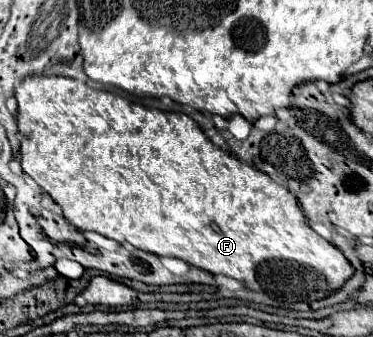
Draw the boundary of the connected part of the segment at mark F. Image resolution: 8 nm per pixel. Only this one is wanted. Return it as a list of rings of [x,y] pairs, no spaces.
[[[26,76],[22,84],[16,88],[16,100],[18,100],[18,130],[24,136],[22,146],[20,146],[20,156],[22,156],[22,170],[46,192],[52,196],[52,200],[62,208],[64,218],[74,224],[78,230],[88,232],[94,230],[106,238],[112,238],[120,244],[132,244],[134,248],[148,250],[158,256],[174,256],[180,258],[196,268],[202,268],[210,274],[224,274],[228,278],[238,280],[242,286],[256,290],[256,292],[266,292],[272,298],[278,300],[288,300],[288,302],[312,302],[326,298],[332,294],[336,288],[340,288],[354,272],[354,268],[348,264],[348,260],[342,256],[342,252],[318,236],[304,220],[304,214],[298,206],[298,200],[288,192],[288,188],[276,184],[270,180],[264,172],[260,172],[254,166],[248,166],[246,162],[238,160],[230,152],[214,146],[202,128],[186,114],[176,114],[176,112],[164,112],[164,110],[148,110],[142,104],[134,104],[114,92],[106,90],[92,90],[80,80],[74,78],[64,78],[64,76]]]

